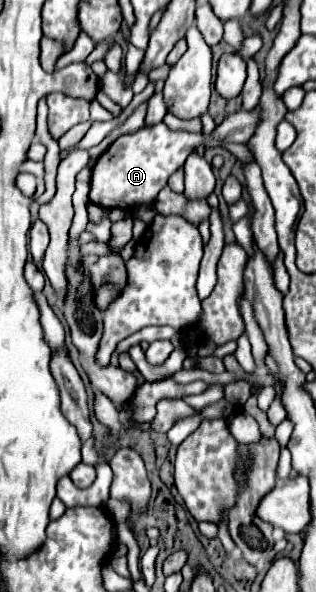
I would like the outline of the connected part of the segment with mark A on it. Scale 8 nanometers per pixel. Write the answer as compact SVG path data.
M256 107L252 113L248 113L248 111L242 109L242 111L234 113L234 115L228 115L209 135L205 133L188 133L188 131L172 131L172 129L168 129L164 123L158 123L158 125L154 125L154 127L142 127L140 131L136 131L136 133L132 133L132 135L122 135L122 137L118 137L118 139L108 147L108 151L102 153L102 157L98 159L98 163L96 163L94 169L92 169L90 199L92 199L96 205L100 205L100 207L110 207L110 209L120 207L120 209L124 209L124 211L126 211L126 209L132 211L132 209L136 209L136 207L142 205L142 203L152 203L152 201L156 201L160 189L166 187L168 177L170 177L172 173L176 173L180 167L184 167L188 155L190 155L192 151L196 151L200 145L204 148L211 148L226 145L226 143L246 143L246 141L250 139L250 135L254 135L254 125L258 125L258 113L260 113L260 109Z

